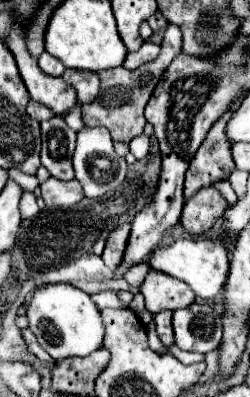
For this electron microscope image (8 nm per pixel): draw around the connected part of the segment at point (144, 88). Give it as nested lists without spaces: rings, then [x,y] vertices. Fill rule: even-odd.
[[[168,24],[162,40],[162,52],[156,60],[138,66],[136,70],[126,70],[122,66],[118,68],[108,68],[100,72],[100,94],[96,96],[94,102],[82,104],[82,122],[84,126],[104,126],[110,130],[114,142],[130,142],[134,136],[144,132],[144,106],[150,100],[160,76],[164,74],[164,68],[174,60],[174,56],[182,50],[182,32],[176,24]]]

